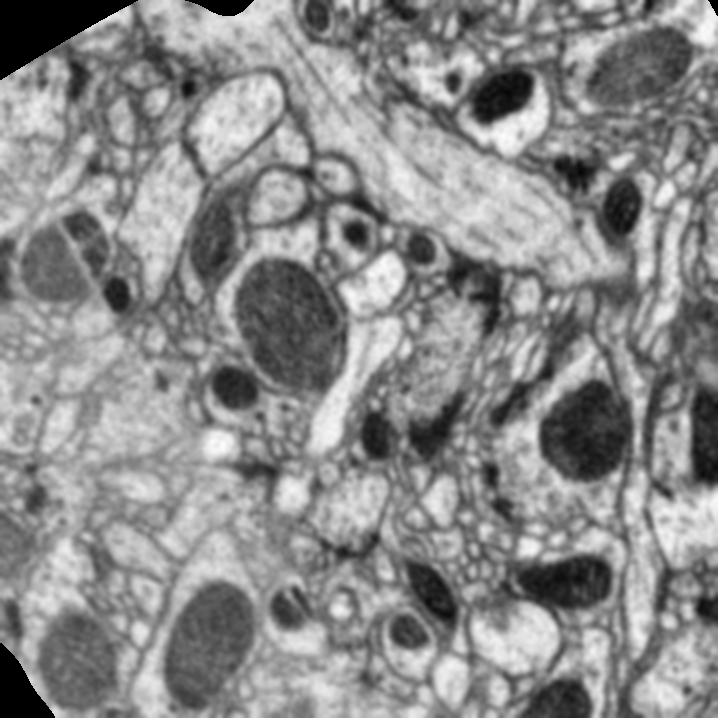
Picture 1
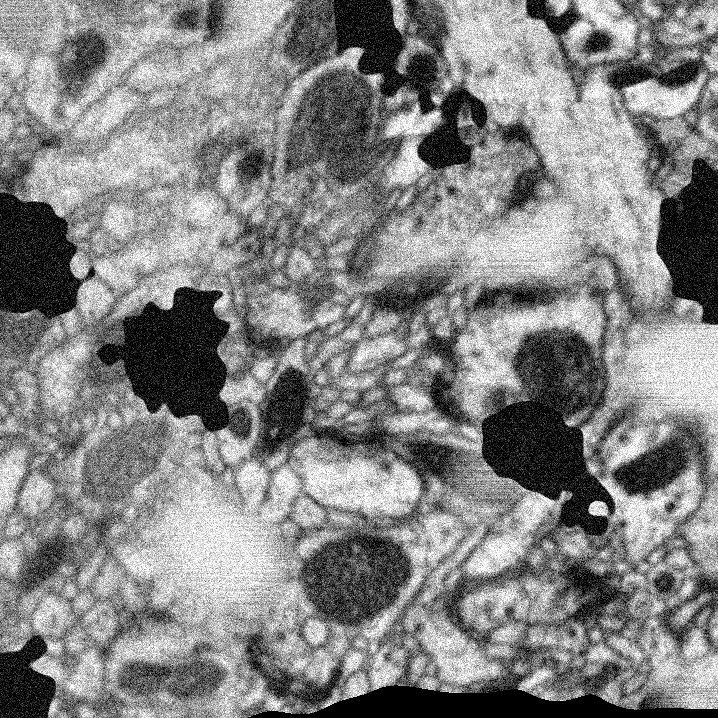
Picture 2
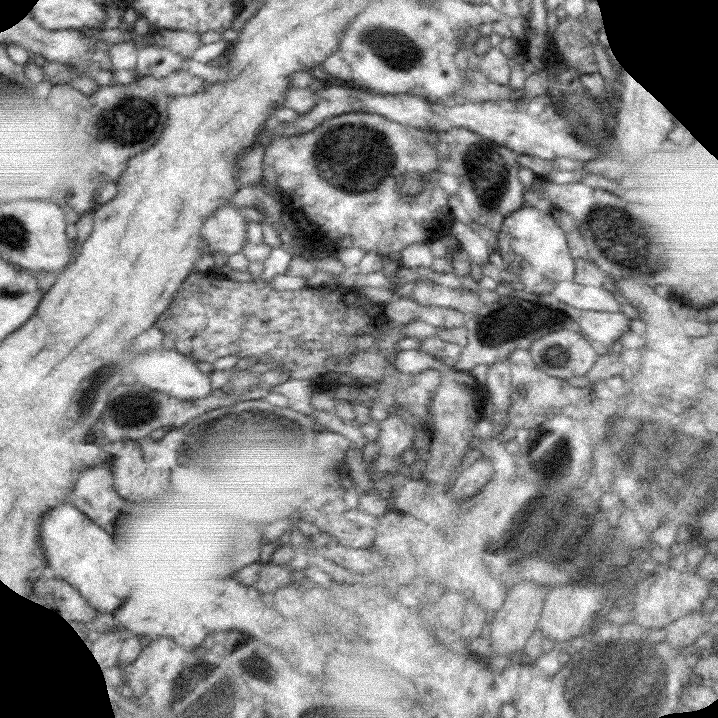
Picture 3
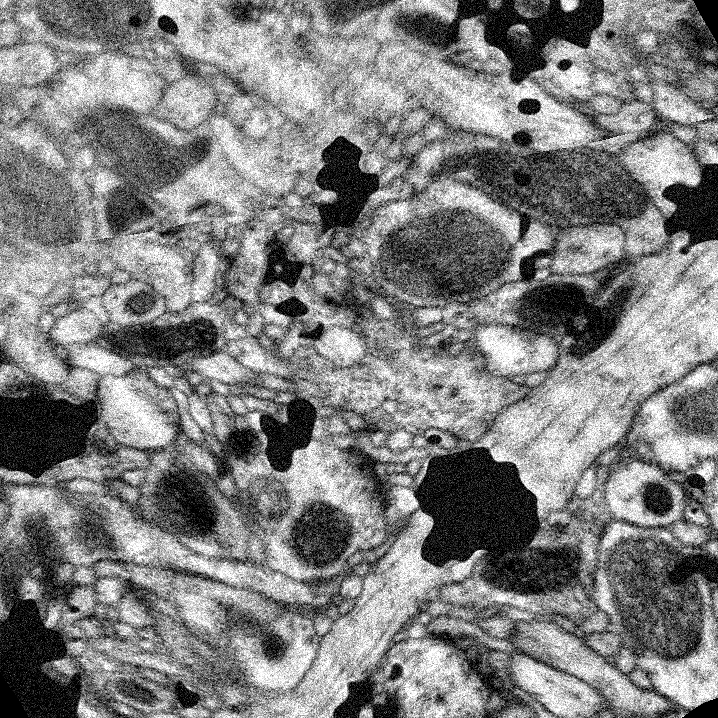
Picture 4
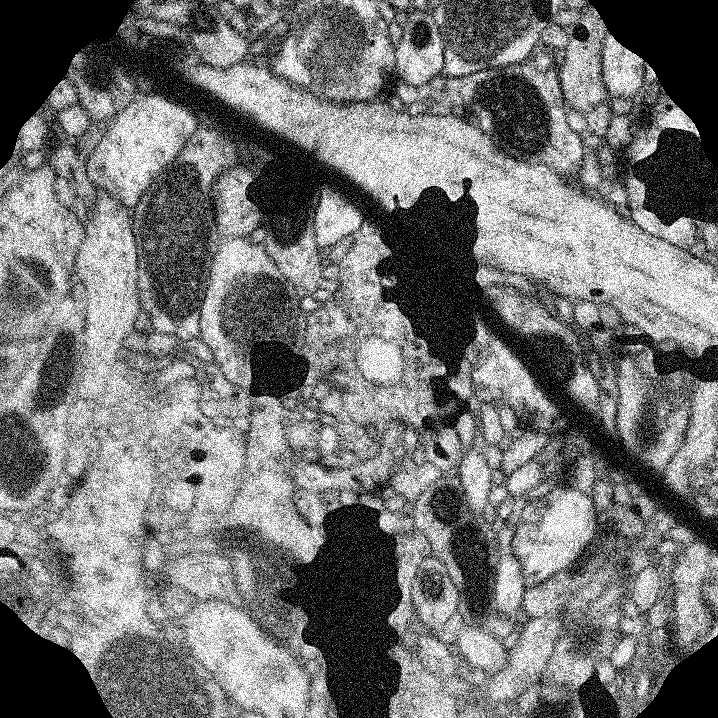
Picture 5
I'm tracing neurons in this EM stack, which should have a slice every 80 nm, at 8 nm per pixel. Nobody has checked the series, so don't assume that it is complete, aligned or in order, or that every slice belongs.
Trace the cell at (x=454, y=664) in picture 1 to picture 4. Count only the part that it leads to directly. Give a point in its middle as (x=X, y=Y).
(x=81, y=327)

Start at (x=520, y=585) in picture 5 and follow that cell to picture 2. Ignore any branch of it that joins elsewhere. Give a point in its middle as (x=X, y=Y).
(x=286, y=483)

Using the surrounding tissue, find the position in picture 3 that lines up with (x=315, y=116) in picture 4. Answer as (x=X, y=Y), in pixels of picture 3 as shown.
(x=387, y=612)

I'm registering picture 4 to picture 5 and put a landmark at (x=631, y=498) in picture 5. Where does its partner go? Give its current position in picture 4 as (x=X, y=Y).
(x=124, y=482)

